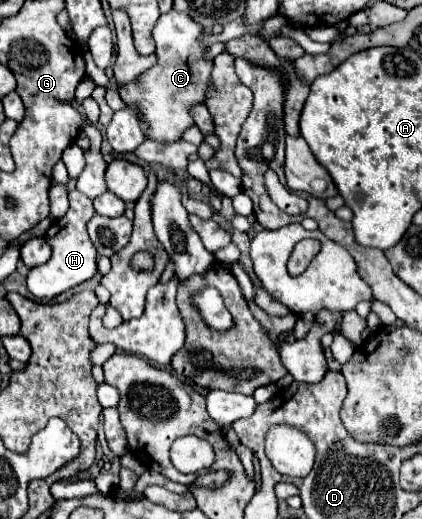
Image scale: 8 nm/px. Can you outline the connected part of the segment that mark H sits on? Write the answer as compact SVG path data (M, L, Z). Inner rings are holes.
M71 190L67 214L63 218L55 220L45 234L45 240L53 252L51 260L45 262L43 266L31 268L27 274L27 288L35 298L53 298L53 296L89 280L97 272L97 264L95 264L97 252L87 236L87 228L85 228L85 224L93 218L93 214L95 214L95 208L93 208L91 200L77 190Z

